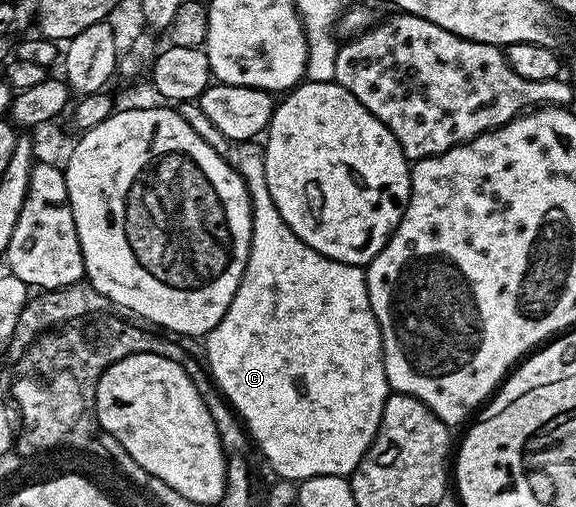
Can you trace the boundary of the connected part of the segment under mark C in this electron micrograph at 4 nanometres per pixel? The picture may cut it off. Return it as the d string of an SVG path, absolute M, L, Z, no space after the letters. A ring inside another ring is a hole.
M256 140L242 142L238 146L238 154L239 150L238 169L252 201L252 247L244 275L238 284L238 292L234 292L234 300L230 300L230 308L226 308L222 320L206 335L207 373L210 375L215 389L223 395L228 406L242 419L251 441L253 438L260 445L265 460L277 470L276 474L281 479L303 480L314 476L351 475L362 460L362 456L368 451L370 443L376 438L382 408L390 393L388 377L384 371L384 345L380 339L380 325L370 304L365 267L351 266L345 262L322 256L314 248L310 248L310 244L306 244L300 239L286 224L286 220L282 220L282 216L270 196L270 188L266 184L263 145Z

